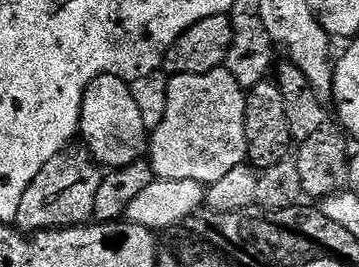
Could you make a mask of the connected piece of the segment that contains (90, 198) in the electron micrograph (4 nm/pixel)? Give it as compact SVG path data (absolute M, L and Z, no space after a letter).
M81 148L75 154L63 152L54 158L36 176L28 192L22 197L16 222L23 231L56 230L63 226L80 226L94 218L96 194L104 177L101 165L92 157L89 149Z

